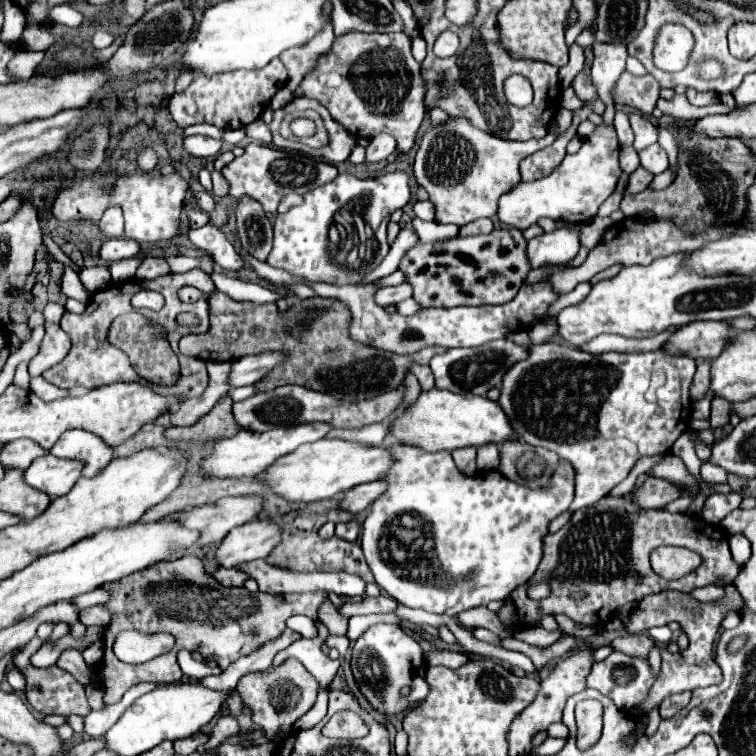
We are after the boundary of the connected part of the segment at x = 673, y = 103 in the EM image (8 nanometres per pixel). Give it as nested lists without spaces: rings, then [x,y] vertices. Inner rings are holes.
[[[674,94],[672,100],[666,100],[666,108],[660,108],[664,114],[680,120],[680,122],[694,122],[708,114],[728,114],[736,108],[728,108],[726,104],[718,102],[712,106],[692,106],[686,98],[686,94]]]

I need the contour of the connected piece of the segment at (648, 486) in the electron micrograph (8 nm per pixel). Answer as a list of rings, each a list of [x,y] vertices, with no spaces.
[[[652,478],[652,480],[646,480],[640,488],[632,490],[628,496],[632,496],[632,500],[640,508],[650,510],[650,508],[664,508],[666,504],[670,504],[672,500],[682,496],[682,492],[670,482],[664,482],[660,478]]]

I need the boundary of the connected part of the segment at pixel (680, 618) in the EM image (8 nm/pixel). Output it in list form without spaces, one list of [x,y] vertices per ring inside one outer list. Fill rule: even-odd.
[[[726,586],[726,598],[716,602],[716,604],[702,604],[702,602],[694,600],[690,594],[676,592],[676,590],[668,590],[668,592],[660,592],[660,594],[652,594],[652,596],[642,598],[642,602],[630,612],[628,624],[624,626],[624,630],[628,634],[620,636],[620,638],[616,638],[612,642],[612,646],[616,650],[620,650],[624,654],[630,654],[630,656],[642,656],[642,658],[648,660],[650,650],[654,648],[654,640],[648,634],[642,634],[642,632],[650,630],[652,626],[664,626],[664,624],[668,624],[672,620],[680,622],[682,630],[686,632],[686,636],[690,640],[690,646],[684,652],[672,654],[666,648],[660,650],[662,674],[656,680],[656,684],[652,686],[652,692],[650,692],[648,700],[644,704],[640,704],[640,708],[644,712],[658,706],[666,696],[672,696],[672,694],[678,694],[678,692],[684,692],[684,690],[692,692],[694,688],[700,688],[700,686],[720,684],[722,672],[716,666],[714,656],[712,656],[714,640],[716,640],[716,634],[718,634],[718,628],[720,628],[720,622],[722,622],[724,614],[730,608],[740,608],[740,606],[742,606],[742,598],[740,598],[738,590],[732,588],[732,586]]]

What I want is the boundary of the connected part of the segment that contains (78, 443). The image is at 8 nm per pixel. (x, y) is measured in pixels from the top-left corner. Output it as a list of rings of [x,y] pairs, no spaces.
[[[68,430],[54,444],[52,454],[58,458],[74,458],[86,462],[86,476],[96,476],[112,460],[112,446],[100,440],[100,436],[82,430]]]

